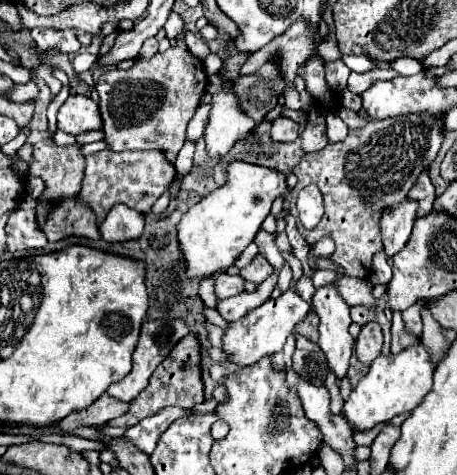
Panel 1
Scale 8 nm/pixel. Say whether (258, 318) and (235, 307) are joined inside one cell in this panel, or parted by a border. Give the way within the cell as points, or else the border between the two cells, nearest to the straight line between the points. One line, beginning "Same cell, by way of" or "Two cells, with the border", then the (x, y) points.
Two cells, with the border (230, 323), (238, 321), (241, 317), (247, 315), (249, 311), (266, 303), (267, 299), (271, 297)

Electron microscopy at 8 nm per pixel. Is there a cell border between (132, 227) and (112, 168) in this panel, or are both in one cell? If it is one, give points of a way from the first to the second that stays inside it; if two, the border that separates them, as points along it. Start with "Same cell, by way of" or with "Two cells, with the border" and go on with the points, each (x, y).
Two cells, with the border (99, 224), (105, 220), (107, 213), (119, 203), (124, 203), (131, 207), (131, 209), (144, 214)

